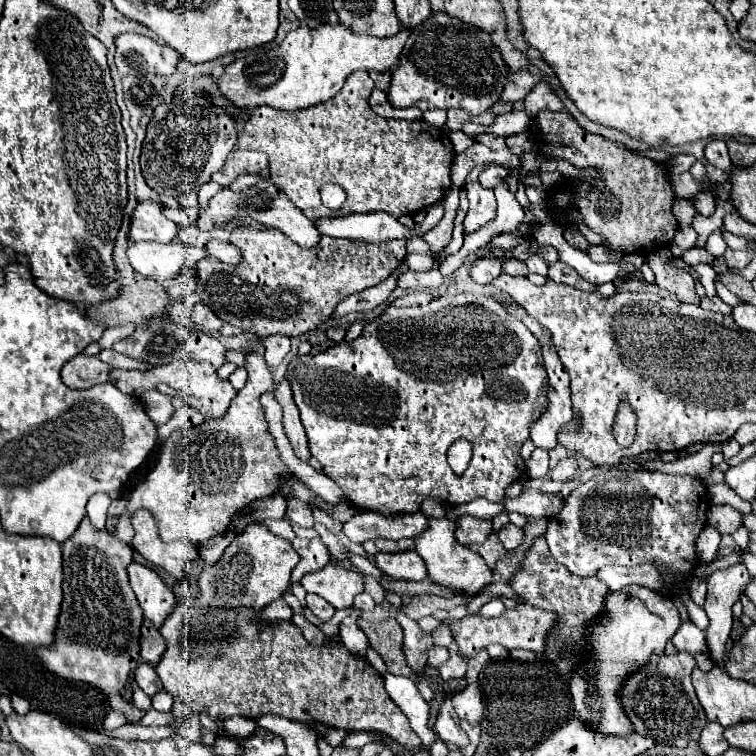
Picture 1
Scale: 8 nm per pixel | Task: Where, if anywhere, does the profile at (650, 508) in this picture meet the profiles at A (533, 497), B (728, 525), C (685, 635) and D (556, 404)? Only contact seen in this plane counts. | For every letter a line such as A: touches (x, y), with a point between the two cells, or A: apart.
A: touches (558, 512)
B: touches (705, 514)
C: apart
D: apart

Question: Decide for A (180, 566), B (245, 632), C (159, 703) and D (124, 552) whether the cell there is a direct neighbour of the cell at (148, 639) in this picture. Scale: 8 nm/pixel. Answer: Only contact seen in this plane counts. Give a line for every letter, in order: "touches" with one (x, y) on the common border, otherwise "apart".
A: apart
B: touches (166, 646)
C: apart
D: touches (139, 639)

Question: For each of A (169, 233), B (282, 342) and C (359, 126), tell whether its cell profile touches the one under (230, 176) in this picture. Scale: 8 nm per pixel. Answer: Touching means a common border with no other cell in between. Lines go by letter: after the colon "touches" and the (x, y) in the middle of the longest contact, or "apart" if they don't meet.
A: apart
B: apart
C: touches (255, 150)

